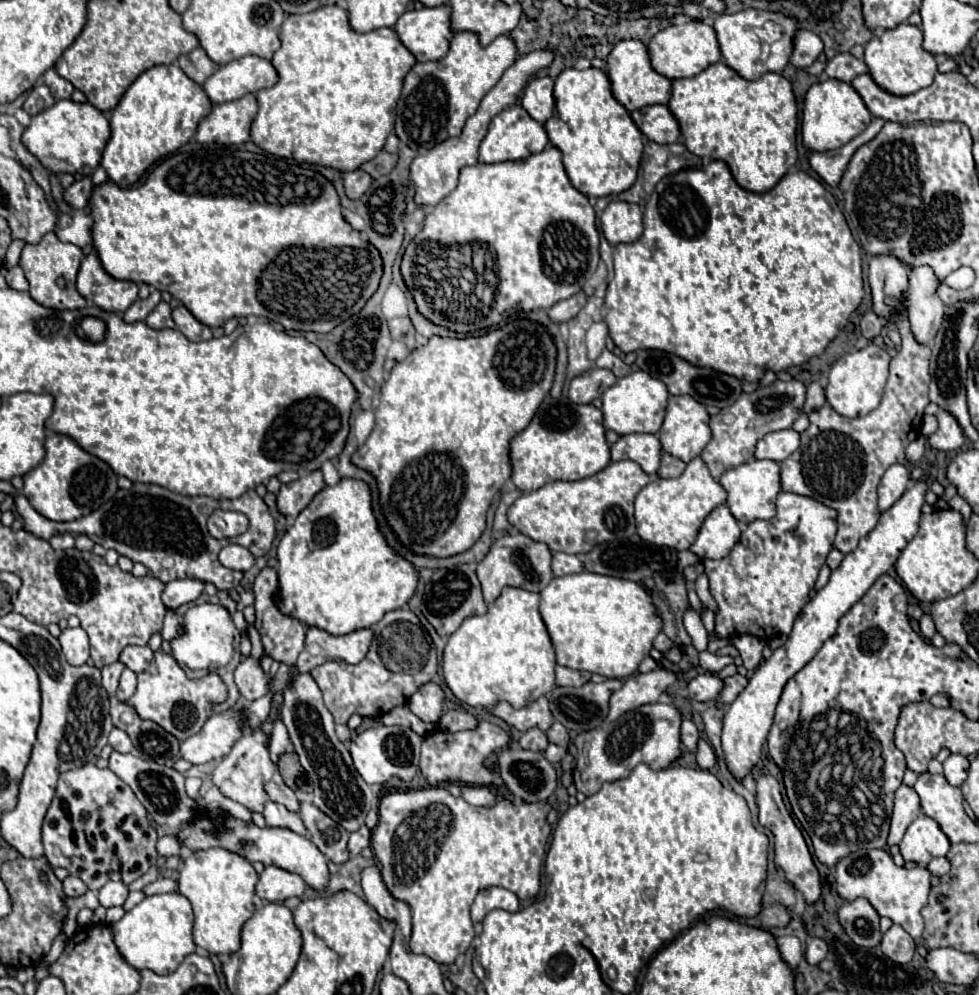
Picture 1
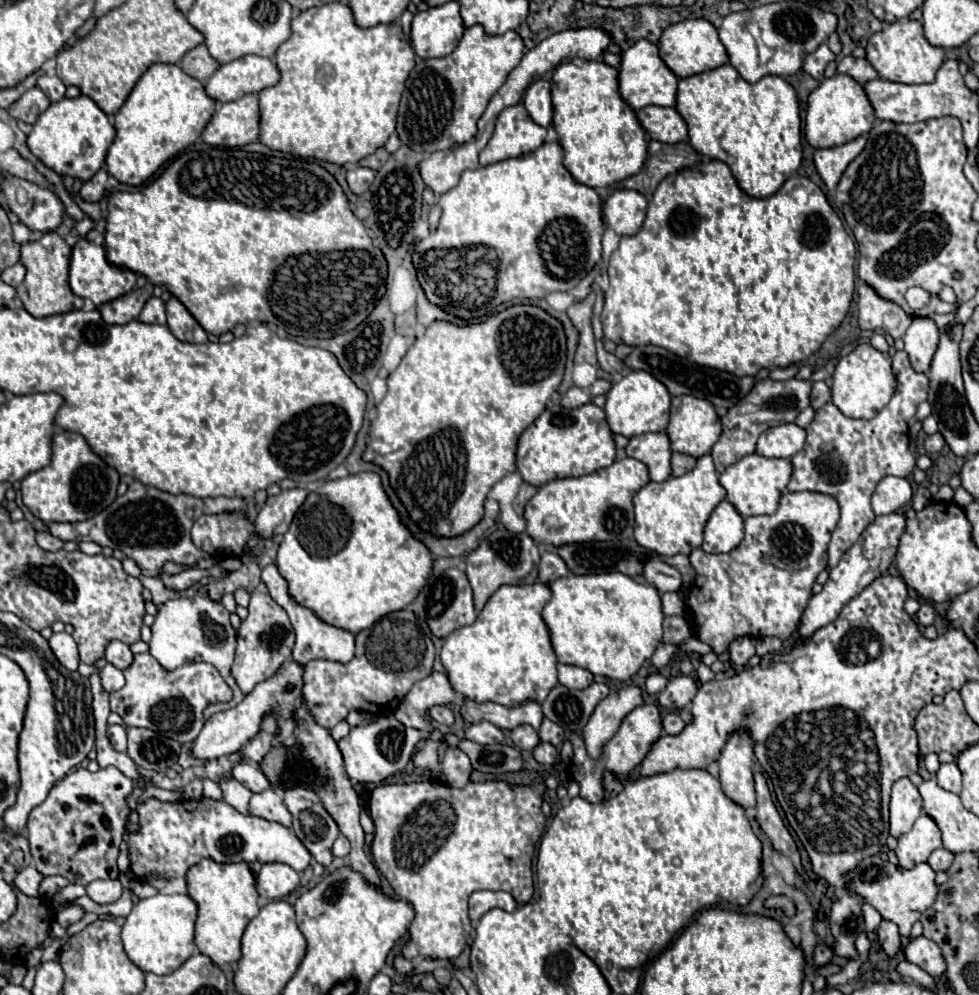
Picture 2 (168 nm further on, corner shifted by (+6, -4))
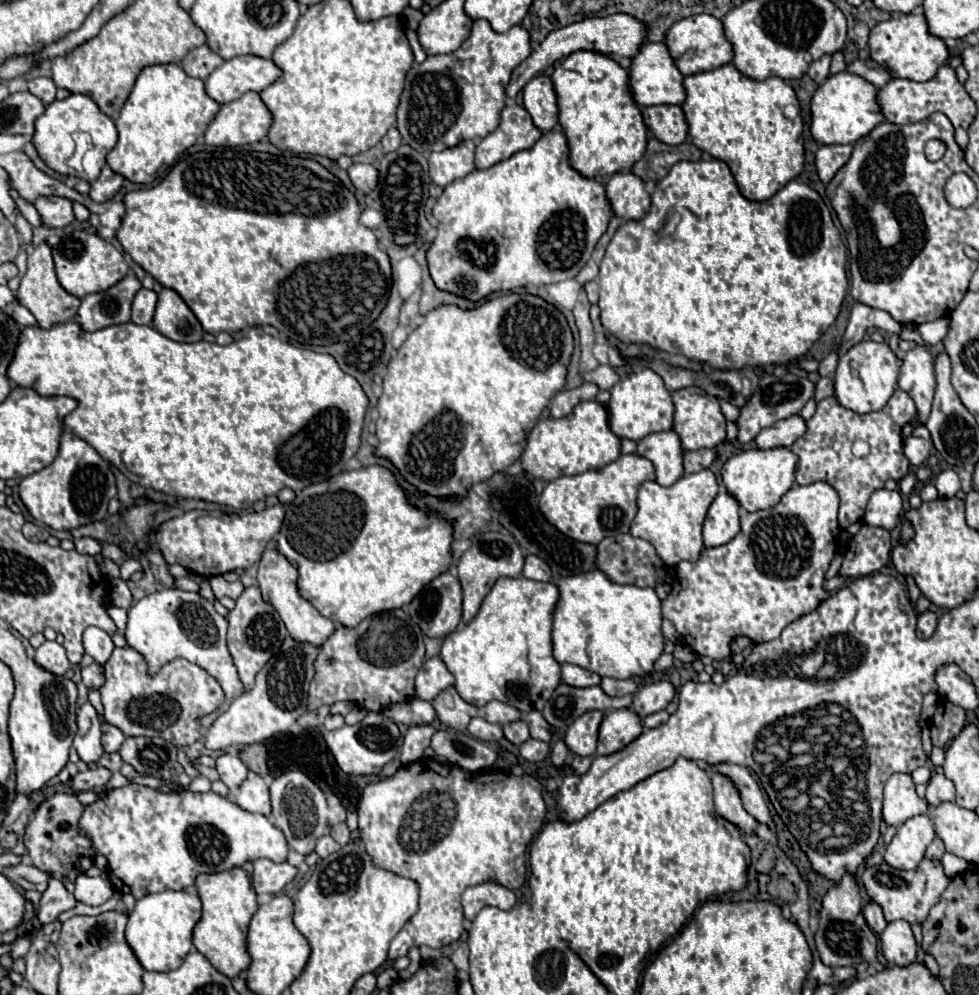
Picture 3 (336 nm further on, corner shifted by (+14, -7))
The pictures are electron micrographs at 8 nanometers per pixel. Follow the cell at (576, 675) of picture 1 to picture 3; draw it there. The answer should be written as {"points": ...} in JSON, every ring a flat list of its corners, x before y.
{"points":[[562,665,562,681,572,687,590,687,600,685,600,675,586,671,578,665]]}

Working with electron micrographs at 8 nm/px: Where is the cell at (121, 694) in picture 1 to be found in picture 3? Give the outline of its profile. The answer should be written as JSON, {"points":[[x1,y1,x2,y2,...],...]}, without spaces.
{"points":[[92,663,82,669,82,679,88,689,100,689,104,685,104,667,98,663]]}

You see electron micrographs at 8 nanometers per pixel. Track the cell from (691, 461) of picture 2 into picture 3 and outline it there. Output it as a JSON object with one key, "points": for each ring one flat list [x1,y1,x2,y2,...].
{"points":[[698,449,698,451,686,451,684,453,684,473,696,473,714,461,714,451,712,449]]}

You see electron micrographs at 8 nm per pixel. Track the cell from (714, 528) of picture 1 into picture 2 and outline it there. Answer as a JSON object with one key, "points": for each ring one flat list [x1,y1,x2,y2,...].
{"points":[[722,500,706,522,702,550,712,554,730,552,740,544,742,538,744,538,742,516,728,500]]}

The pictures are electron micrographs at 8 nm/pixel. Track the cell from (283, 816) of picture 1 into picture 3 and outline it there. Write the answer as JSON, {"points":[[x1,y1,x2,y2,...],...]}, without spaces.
{"points":[[250,773,248,779,240,785,240,791,236,795,236,805,240,805,244,811,270,817,272,805,270,805,269,784,273,779,270,773,266,775]]}

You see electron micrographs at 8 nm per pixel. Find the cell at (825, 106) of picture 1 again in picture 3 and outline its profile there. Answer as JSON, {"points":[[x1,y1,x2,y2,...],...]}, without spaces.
{"points":[[848,71,830,75,816,89,812,103,810,103,812,139,822,145,844,145,844,143,856,143,860,137,868,135,884,119,880,113,880,107,876,103,876,91,878,89,872,83,864,81,858,75,852,75]]}

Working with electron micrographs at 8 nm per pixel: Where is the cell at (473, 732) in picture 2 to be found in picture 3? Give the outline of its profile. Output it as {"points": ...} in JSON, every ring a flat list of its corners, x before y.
{"points":[[474,717,474,719,470,721,470,725,468,725,468,733,470,733,472,737,480,739,480,741,490,741,490,743,492,743,492,741,498,741,498,739,504,737,500,725,488,723,488,721,480,719,480,717]]}

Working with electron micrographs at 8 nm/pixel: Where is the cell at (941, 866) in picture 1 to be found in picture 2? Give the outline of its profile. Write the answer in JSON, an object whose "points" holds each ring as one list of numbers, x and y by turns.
{"points":[[936,848,930,858,928,858,928,864,936,870,936,872,942,872,942,870,948,870,950,864,954,860,954,852,946,850,946,848]]}

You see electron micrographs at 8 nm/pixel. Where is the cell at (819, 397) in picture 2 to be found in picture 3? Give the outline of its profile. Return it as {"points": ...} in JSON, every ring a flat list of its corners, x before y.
{"points":[[822,377,820,381,816,381,816,391,814,391,816,401,822,401,832,395,834,395,834,381,830,377]]}

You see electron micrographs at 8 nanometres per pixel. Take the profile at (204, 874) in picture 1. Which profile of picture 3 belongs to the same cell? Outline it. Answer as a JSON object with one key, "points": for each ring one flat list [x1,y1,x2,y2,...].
{"points":[[240,867,212,875,202,873,200,877,196,877,196,889,202,901,202,917,194,927,192,943,212,963,214,969,232,979,250,965,250,957,246,951,246,931,258,907,250,877]]}

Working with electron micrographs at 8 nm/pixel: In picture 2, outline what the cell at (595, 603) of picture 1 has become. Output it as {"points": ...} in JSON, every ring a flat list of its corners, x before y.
{"points":[[620,572,576,576,568,574,550,586,552,600,544,606,552,646,562,664,574,664,610,680,630,680,662,644,660,592,648,582,636,582]]}

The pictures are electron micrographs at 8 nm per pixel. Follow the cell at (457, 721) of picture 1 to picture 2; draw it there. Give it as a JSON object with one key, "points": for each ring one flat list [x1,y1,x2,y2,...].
{"points":[[432,706,428,710,428,716,432,720,436,720,438,724,446,724,446,726,454,724,454,714,452,714,452,710,448,706]]}

